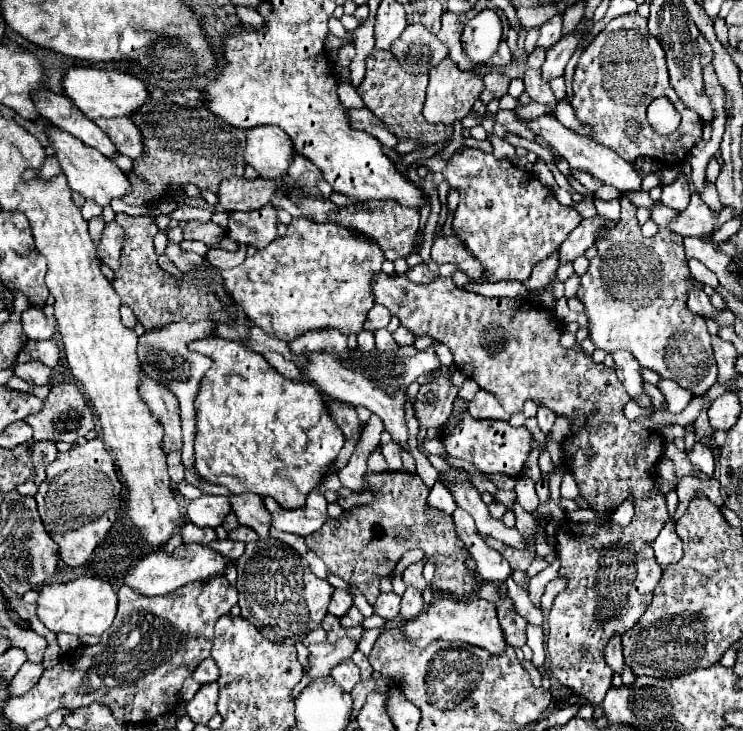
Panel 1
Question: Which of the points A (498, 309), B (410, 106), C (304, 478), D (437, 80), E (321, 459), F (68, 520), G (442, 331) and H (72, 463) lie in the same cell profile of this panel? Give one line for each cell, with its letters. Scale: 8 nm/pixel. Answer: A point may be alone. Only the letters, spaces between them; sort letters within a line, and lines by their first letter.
A G
B
C E
D
F H

